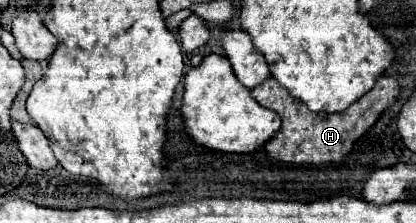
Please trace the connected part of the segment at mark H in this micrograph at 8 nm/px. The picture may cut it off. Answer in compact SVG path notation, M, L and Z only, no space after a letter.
M380 75L376 79L376 85L358 99L358 103L354 101L344 113L332 115L314 115L314 113L302 113L302 103L292 101L292 97L286 93L286 89L282 89L278 85L278 81L274 77L268 77L264 83L256 85L252 91L252 97L266 107L278 107L278 115L282 117L282 127L280 131L266 141L264 151L266 155L270 155L276 161L284 161L284 163L296 163L296 165L320 165L320 163L332 163L332 161L340 161L354 145L356 139L360 139L372 125L374 121L380 117L380 113L394 103L394 99L398 97L398 83L388 77L388 75Z

